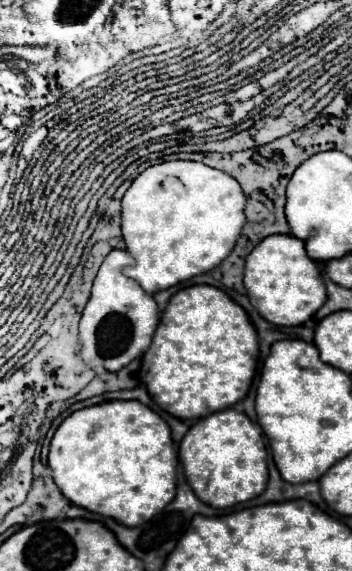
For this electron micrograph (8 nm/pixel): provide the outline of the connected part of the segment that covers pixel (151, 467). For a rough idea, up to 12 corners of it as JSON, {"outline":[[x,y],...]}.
{"outline":[[136,400],[70,414],[48,466],[134,528],[176,496],[168,424]]}

